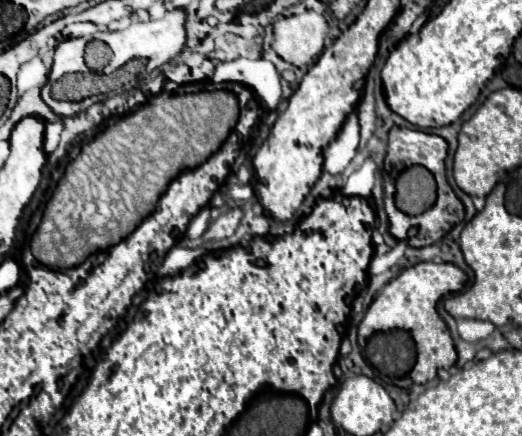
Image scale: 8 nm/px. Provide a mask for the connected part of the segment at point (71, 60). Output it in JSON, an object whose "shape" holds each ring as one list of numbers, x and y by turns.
{"shape":[[66,38,58,44,54,54,54,64,48,76,50,88,58,78,62,78,68,72,86,72,84,46,86,46,86,38]]}

